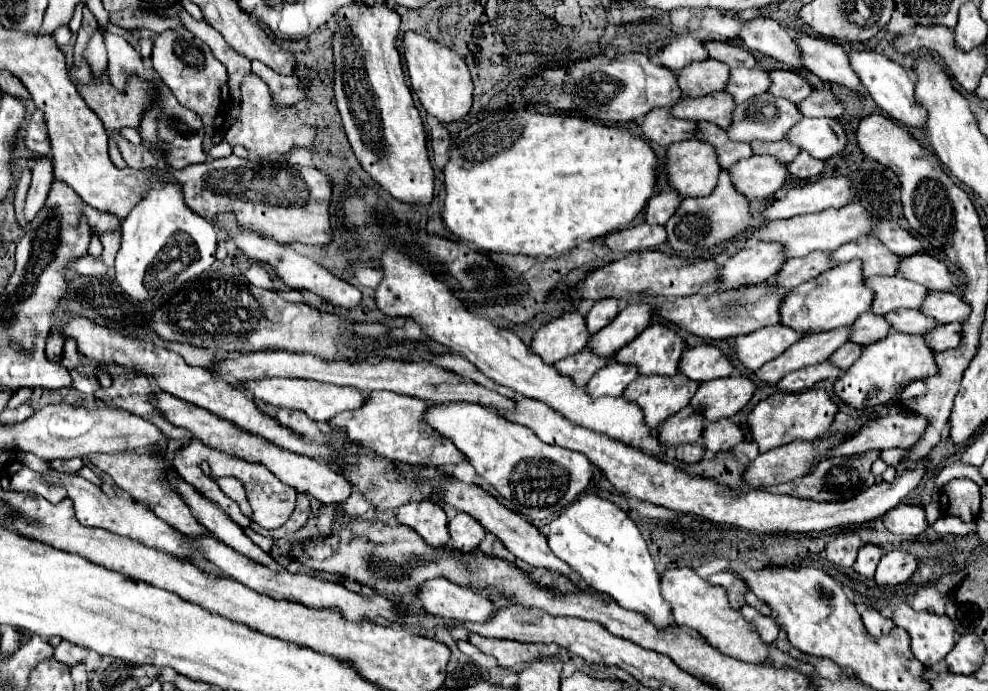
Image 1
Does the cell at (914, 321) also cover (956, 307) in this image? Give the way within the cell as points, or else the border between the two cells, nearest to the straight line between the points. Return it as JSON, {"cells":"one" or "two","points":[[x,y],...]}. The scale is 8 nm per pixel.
{"cells":"two","points":[[920,309],[920,312],[923,312],[924,316],[934,317],[937,321],[939,321],[939,323],[942,324]]}

